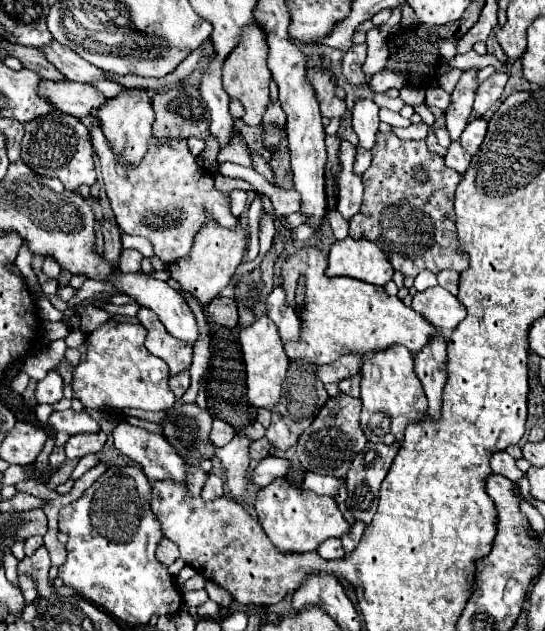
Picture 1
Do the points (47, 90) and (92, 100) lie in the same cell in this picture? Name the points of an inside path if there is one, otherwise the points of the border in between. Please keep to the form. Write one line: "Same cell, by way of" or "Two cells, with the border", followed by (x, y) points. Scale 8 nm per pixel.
Same cell, by way of (69, 97)

